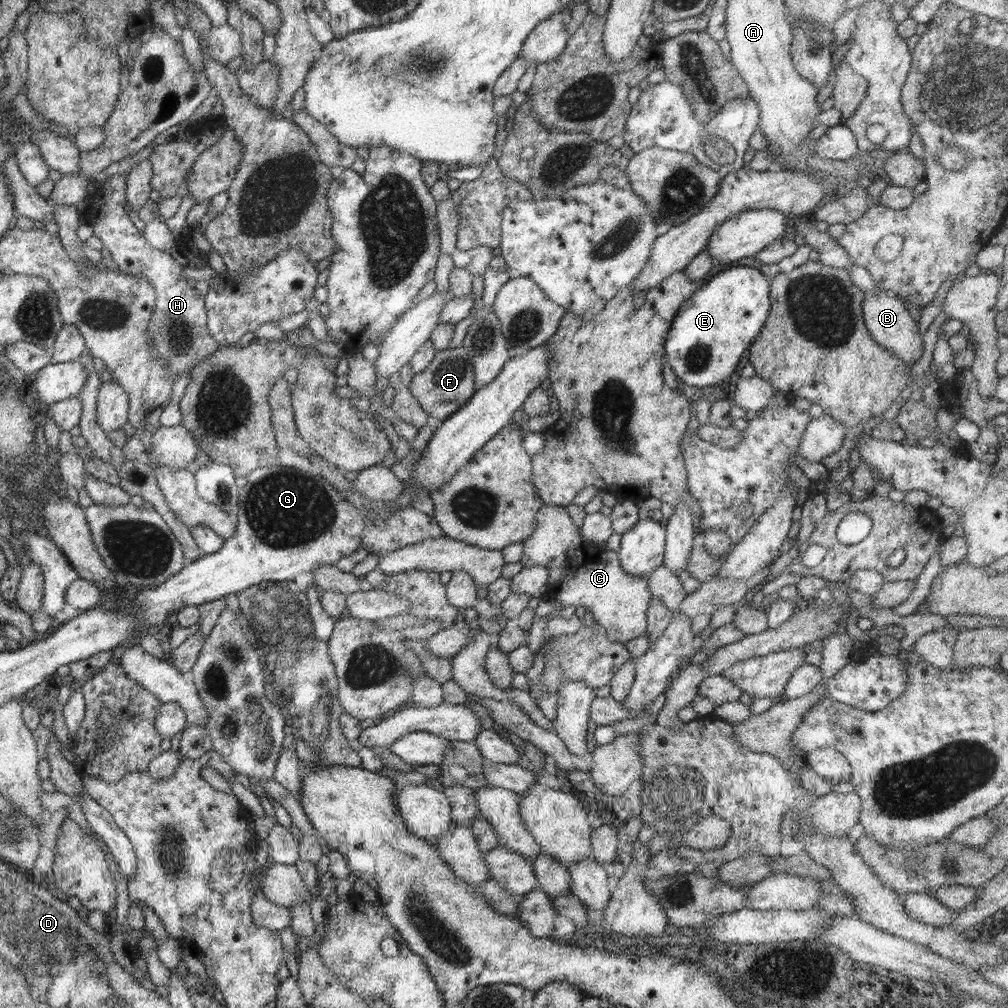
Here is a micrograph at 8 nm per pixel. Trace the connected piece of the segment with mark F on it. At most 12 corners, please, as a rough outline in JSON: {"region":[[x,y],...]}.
{"region":[[464,347],[437,351],[409,391],[447,419],[478,390]]}

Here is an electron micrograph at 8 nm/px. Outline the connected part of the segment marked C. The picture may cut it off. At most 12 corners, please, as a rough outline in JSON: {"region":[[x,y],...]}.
{"region":[[544,505],[521,542],[562,608],[584,606],[610,640],[647,629],[647,578]]}

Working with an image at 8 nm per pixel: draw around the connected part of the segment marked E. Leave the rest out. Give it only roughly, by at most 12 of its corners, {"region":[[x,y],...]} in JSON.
{"region":[[716,270],[664,343],[695,389],[727,380],[765,325],[770,280]]}

